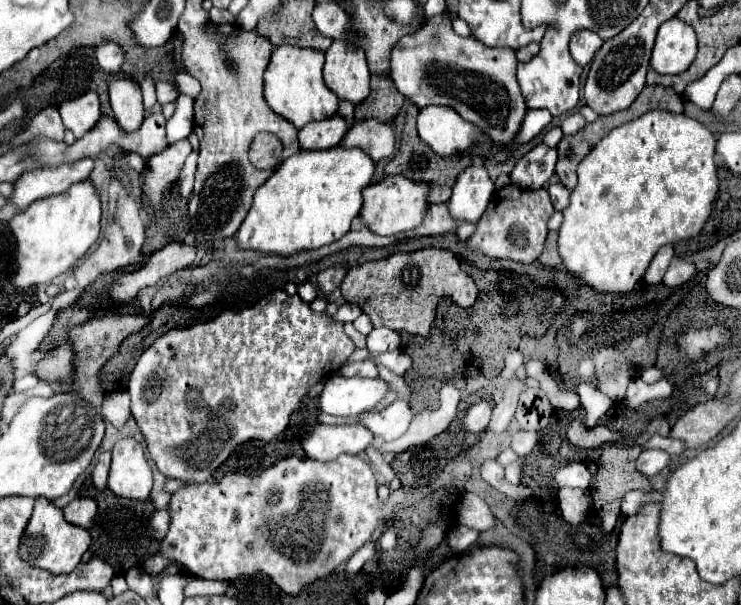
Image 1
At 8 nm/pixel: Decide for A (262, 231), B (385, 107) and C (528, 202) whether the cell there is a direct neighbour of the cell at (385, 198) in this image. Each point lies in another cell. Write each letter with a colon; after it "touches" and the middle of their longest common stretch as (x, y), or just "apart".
A: touches (362, 197)
B: apart
C: apart

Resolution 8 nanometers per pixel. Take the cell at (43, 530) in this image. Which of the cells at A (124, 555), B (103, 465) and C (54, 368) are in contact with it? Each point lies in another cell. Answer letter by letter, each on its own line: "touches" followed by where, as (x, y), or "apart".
A: touches (91, 540)
B: apart
C: apart

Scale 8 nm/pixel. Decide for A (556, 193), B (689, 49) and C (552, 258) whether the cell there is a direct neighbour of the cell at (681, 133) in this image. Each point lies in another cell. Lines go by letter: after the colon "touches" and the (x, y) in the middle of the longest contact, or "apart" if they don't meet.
A: touches (569, 201)
B: apart
C: touches (557, 248)

